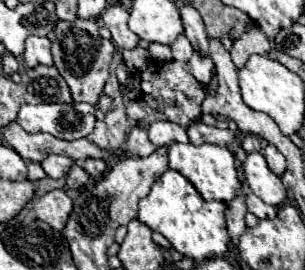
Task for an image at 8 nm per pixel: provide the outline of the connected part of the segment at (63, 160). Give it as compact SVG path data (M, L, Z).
M50 155L48 159L42 161L42 167L44 167L46 175L52 177L52 179L66 177L68 171L72 169L72 165L76 165L76 161L68 155Z

